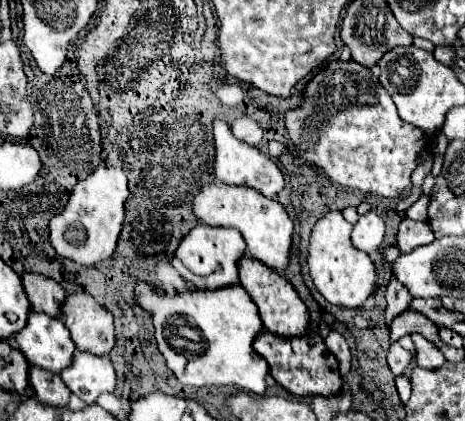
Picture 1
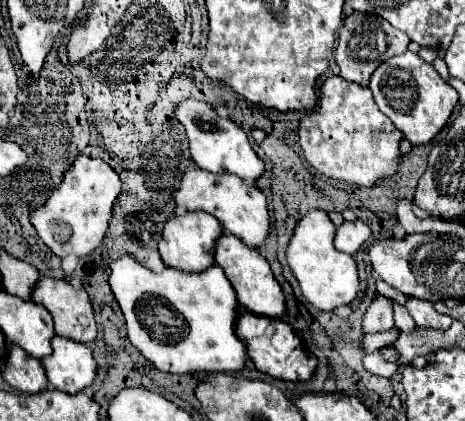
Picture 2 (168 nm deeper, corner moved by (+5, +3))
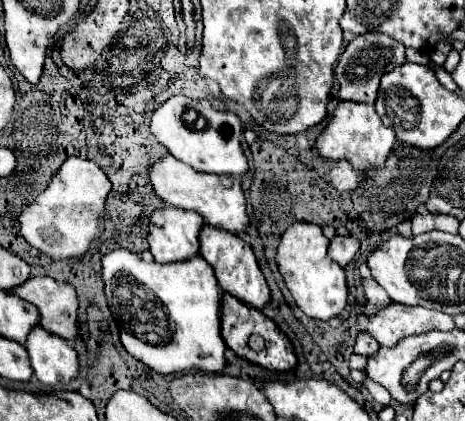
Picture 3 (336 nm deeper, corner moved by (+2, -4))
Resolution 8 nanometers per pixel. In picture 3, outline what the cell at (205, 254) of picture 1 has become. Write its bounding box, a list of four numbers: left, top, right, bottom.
[149,208,203,264]

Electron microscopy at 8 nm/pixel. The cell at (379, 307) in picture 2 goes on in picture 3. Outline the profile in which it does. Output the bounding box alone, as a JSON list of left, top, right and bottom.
[355,332,379,356]

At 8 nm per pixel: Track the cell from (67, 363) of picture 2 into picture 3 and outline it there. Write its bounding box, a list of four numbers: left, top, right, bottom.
[25,326,79,386]

